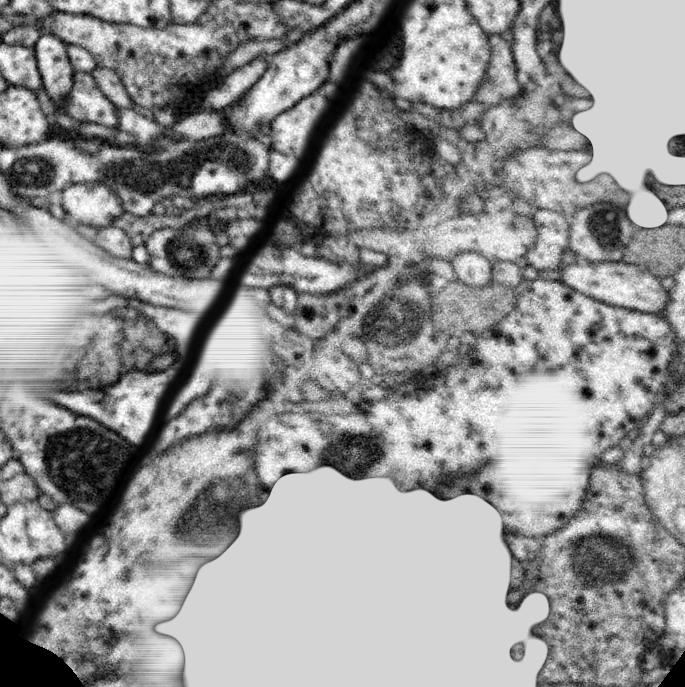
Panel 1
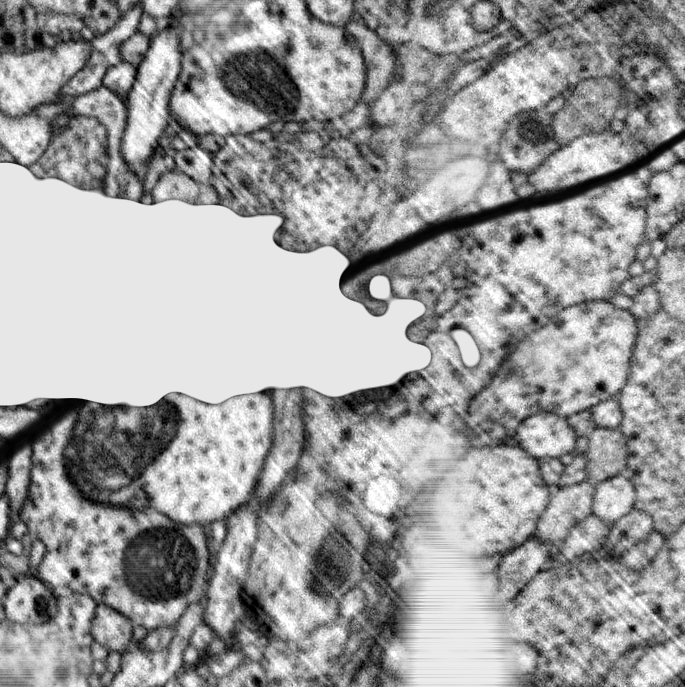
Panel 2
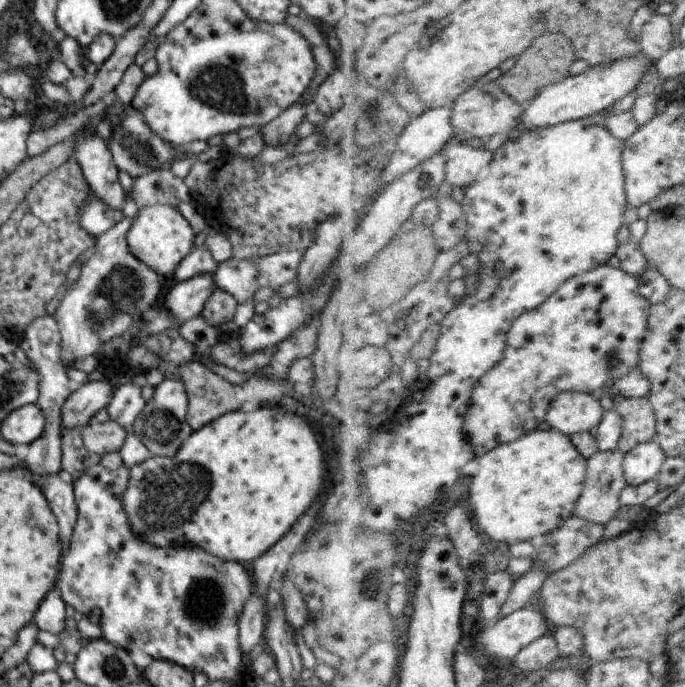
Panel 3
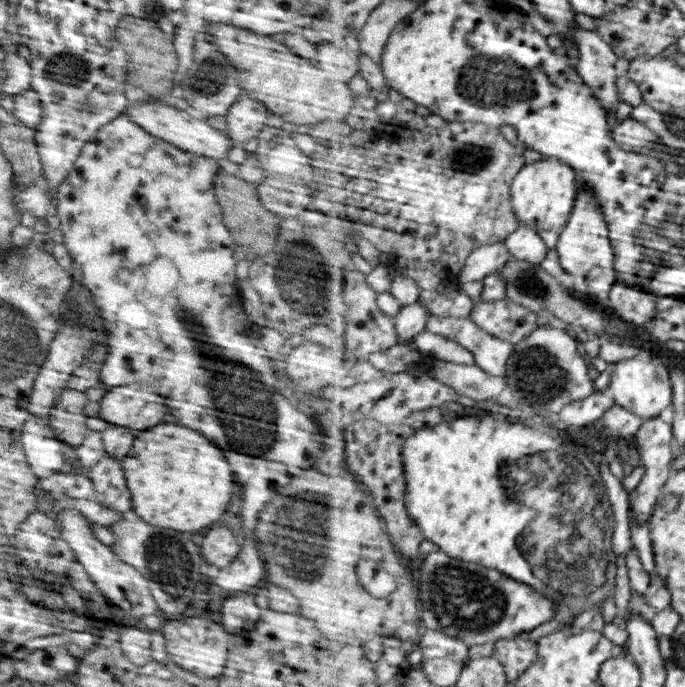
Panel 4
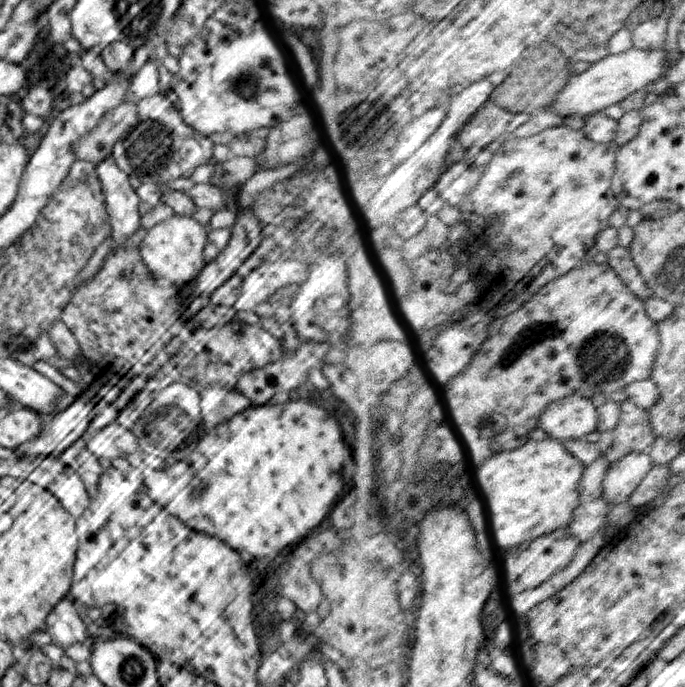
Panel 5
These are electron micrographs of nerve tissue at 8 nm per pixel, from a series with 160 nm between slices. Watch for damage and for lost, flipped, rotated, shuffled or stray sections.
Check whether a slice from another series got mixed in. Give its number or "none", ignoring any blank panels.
none

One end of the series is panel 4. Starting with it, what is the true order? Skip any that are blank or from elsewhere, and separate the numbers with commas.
4, 1, 2, 3, 5

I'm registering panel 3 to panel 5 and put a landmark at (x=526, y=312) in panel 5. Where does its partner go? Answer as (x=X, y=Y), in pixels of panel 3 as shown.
(x=537, y=308)

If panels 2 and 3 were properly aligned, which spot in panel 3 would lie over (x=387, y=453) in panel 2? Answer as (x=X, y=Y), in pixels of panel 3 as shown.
(x=415, y=457)

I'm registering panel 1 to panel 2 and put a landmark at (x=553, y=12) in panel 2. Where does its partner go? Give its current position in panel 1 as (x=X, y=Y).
(x=684, y=149)

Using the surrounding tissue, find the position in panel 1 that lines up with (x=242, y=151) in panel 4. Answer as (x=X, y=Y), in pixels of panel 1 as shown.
(x=532, y=255)

